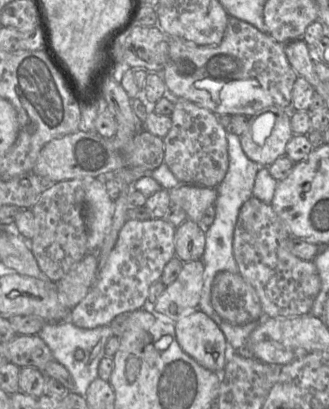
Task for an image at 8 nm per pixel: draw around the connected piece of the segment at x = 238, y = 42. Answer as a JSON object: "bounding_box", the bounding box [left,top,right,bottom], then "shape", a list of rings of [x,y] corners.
{"bounding_box":[161,17,298,117],"shape":[[[230,17],[223,40],[218,45],[200,46],[181,37],[170,37],[169,60],[161,72],[171,93],[180,99],[191,101],[214,114],[242,114],[252,117],[260,110],[275,106],[292,108],[292,90],[298,74],[290,65],[284,51],[284,44],[275,41],[253,25]]]}

